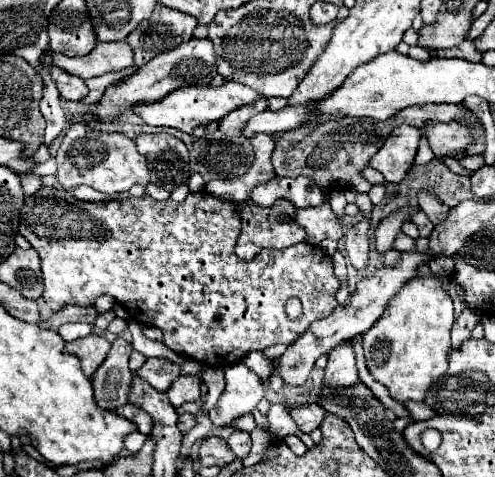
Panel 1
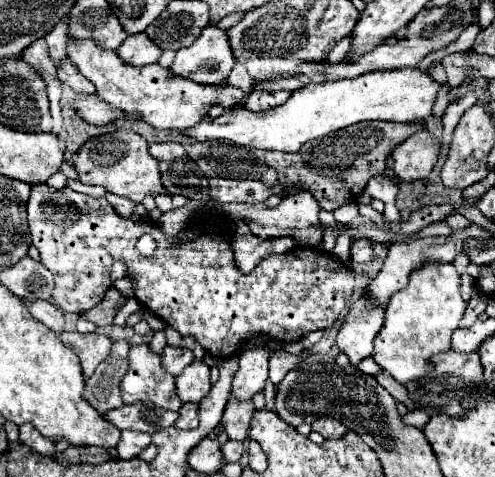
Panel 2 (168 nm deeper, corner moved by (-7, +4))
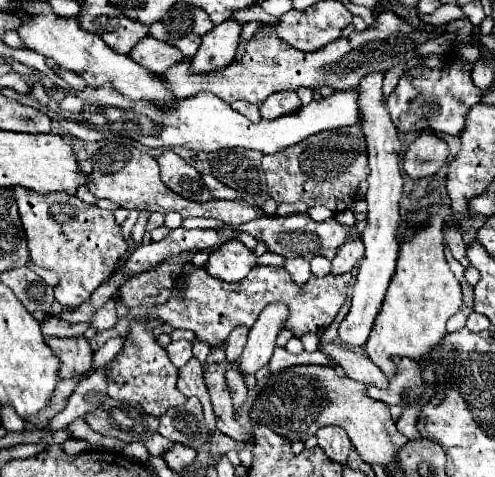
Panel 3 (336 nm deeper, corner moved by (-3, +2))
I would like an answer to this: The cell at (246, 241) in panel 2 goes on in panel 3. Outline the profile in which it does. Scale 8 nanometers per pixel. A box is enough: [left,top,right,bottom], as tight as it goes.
[204,240,254,282]

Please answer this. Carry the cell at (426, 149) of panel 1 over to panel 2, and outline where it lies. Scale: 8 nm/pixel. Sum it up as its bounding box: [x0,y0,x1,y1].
[442,92,478,144]

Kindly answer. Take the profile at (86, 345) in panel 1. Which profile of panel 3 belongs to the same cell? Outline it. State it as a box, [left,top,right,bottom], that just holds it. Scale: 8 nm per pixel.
[44,336,92,378]

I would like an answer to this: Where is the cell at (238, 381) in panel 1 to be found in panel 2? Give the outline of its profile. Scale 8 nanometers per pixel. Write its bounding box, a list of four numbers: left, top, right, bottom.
[232,346,268,402]

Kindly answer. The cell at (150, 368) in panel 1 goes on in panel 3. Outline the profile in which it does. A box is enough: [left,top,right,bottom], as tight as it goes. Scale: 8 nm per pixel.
[166,340,192,368]

